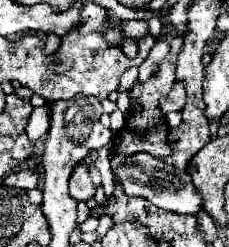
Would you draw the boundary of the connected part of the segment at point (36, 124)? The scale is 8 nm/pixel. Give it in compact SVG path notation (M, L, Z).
M35 107L31 111L27 121L27 135L31 137L31 141L37 141L47 133L47 115L49 115L47 107Z

